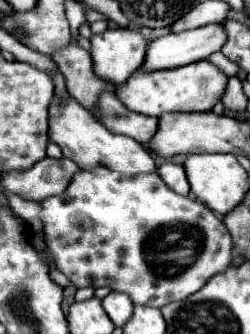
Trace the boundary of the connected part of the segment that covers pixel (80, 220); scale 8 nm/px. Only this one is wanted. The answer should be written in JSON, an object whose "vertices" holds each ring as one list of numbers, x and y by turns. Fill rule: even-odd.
{"vertices":[[96,167,96,169,80,169,80,173,76,173,76,177,72,177,72,185,68,185,68,189,64,189,64,193,60,193,60,197,48,197,48,201,40,201,42,211,40,211,40,221,44,227,44,239,48,245,48,251,54,257,56,267,76,285,76,287,110,287,114,291,120,293,128,293,132,297,132,301,136,305,148,305,148,307,164,307,172,301,182,301,190,295,194,295,212,275,222,273,230,267,232,261,232,237,228,233,228,229,224,227,224,223,214,217,214,213,204,205,198,203,190,197,178,195,172,189,168,189,168,185,160,179,158,173,142,173,136,177,114,177,114,173,110,169,104,167]]}

